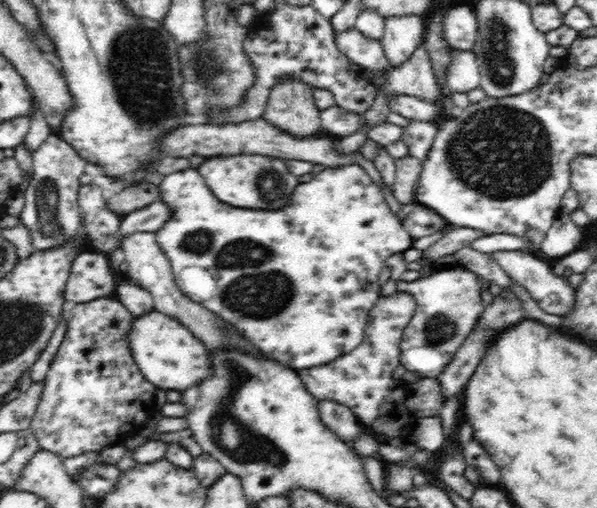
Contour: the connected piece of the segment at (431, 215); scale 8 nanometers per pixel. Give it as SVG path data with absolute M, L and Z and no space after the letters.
M415 203L412 212L403 221L403 226L413 241L449 228L444 218L419 203Z

